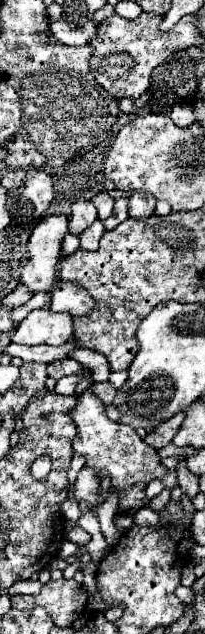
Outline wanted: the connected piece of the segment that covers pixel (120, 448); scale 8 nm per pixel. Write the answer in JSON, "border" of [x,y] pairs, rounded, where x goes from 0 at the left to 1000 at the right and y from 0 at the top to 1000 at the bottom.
{"border":[[[424,615],[415,621],[385,625],[376,640],[356,644],[346,656],[376,669],[376,688],[356,694],[356,713],[415,722],[415,735],[454,738],[463,748],[483,751],[483,757],[493,757],[502,744],[522,744],[532,757],[541,757],[522,776],[502,776],[493,770],[473,773],[463,782],[473,782],[483,795],[522,792],[541,776],[590,782],[590,776],[610,776],[629,767],[717,763],[737,757],[785,757],[815,773],[844,773],[863,767],[863,744],[844,738],[805,738],[785,732],[776,713],[756,707],[717,703],[639,672],[600,672],[600,669],[532,662],[512,653],[512,637],[483,628],[463,628],[444,621],[444,615]]]}

